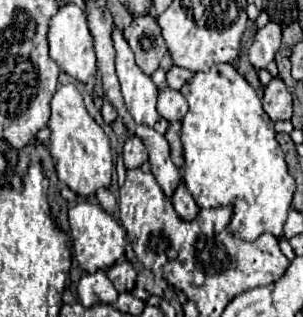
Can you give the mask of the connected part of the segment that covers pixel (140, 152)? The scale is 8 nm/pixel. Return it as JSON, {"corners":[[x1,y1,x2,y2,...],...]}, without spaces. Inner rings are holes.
{"corners":[[131,135,123,147,123,159,125,159,125,167,127,169,135,169,135,167,141,167,145,161,147,161,147,147,145,143,137,137,137,135]]}

